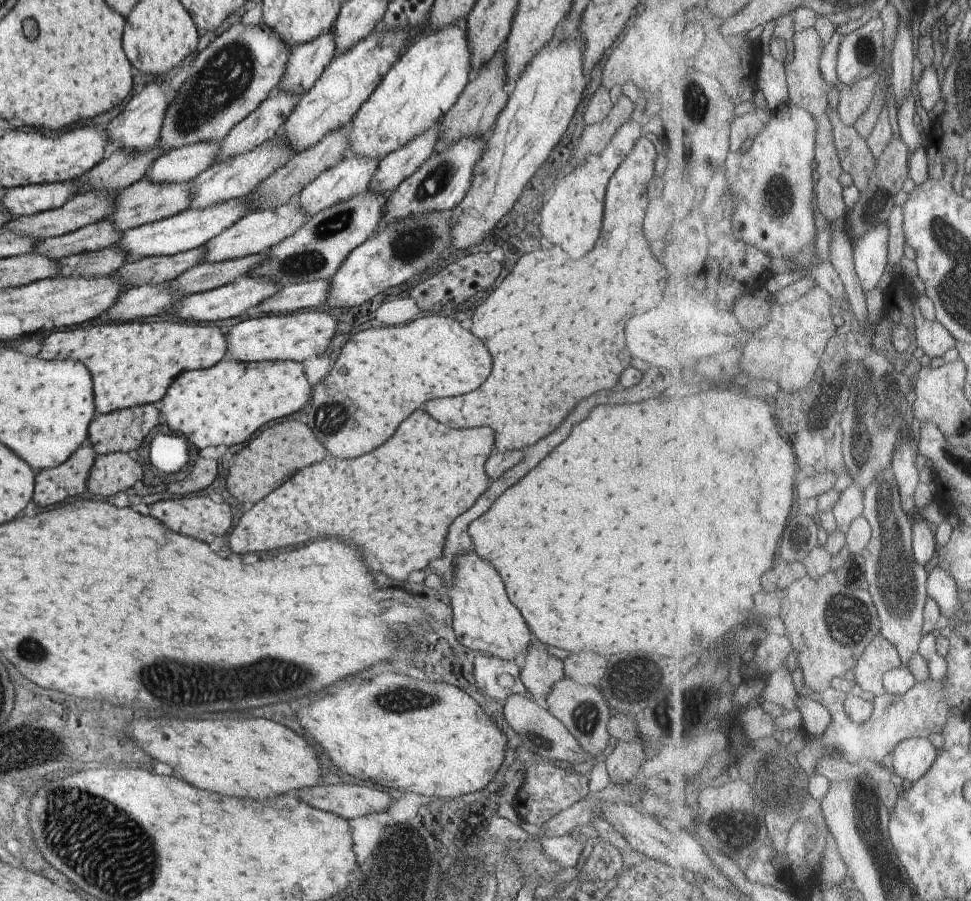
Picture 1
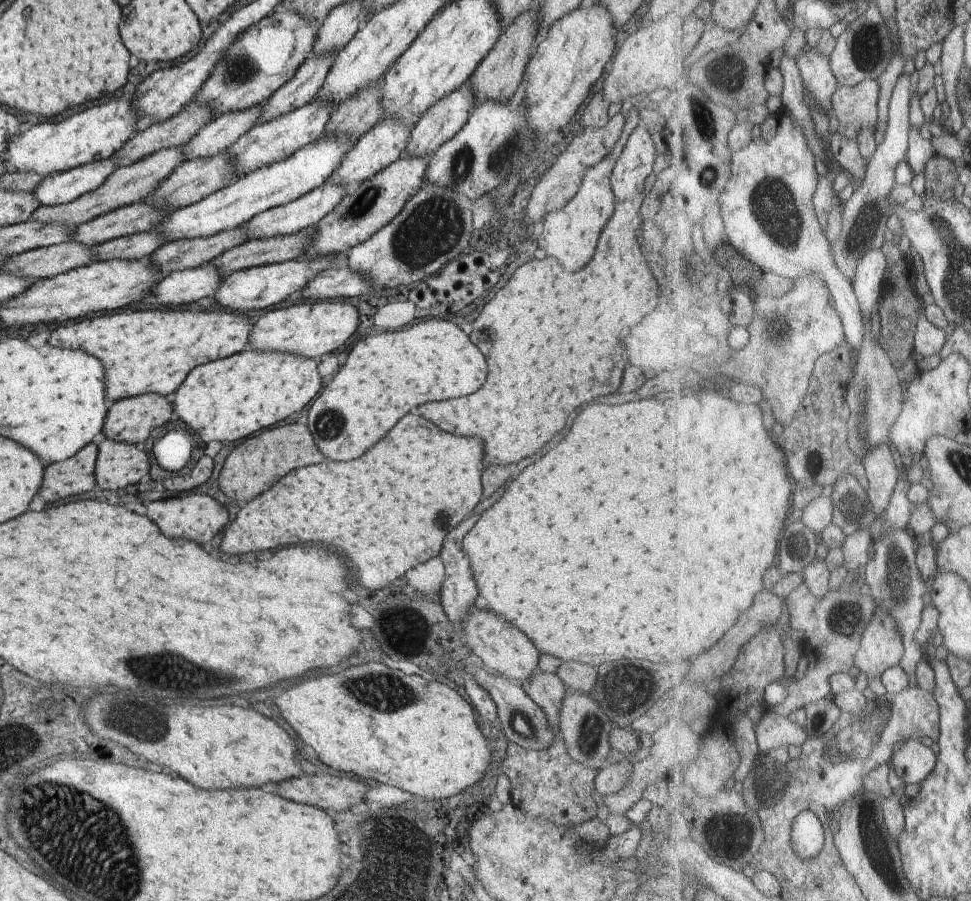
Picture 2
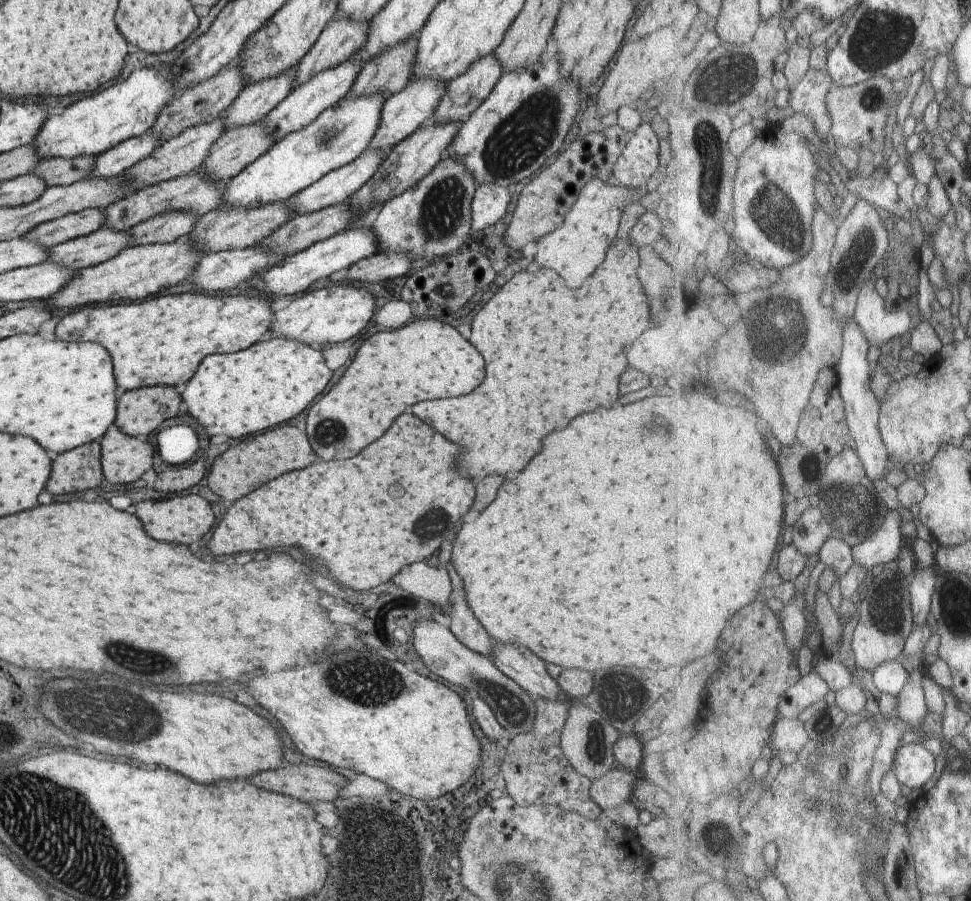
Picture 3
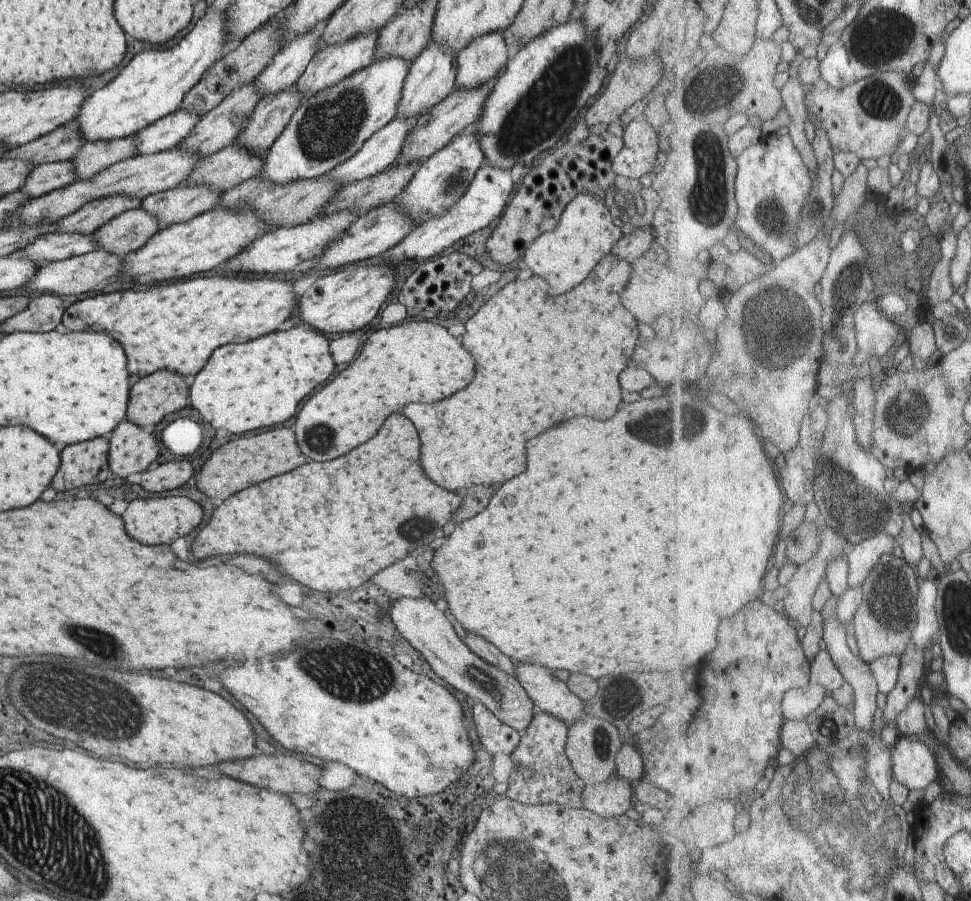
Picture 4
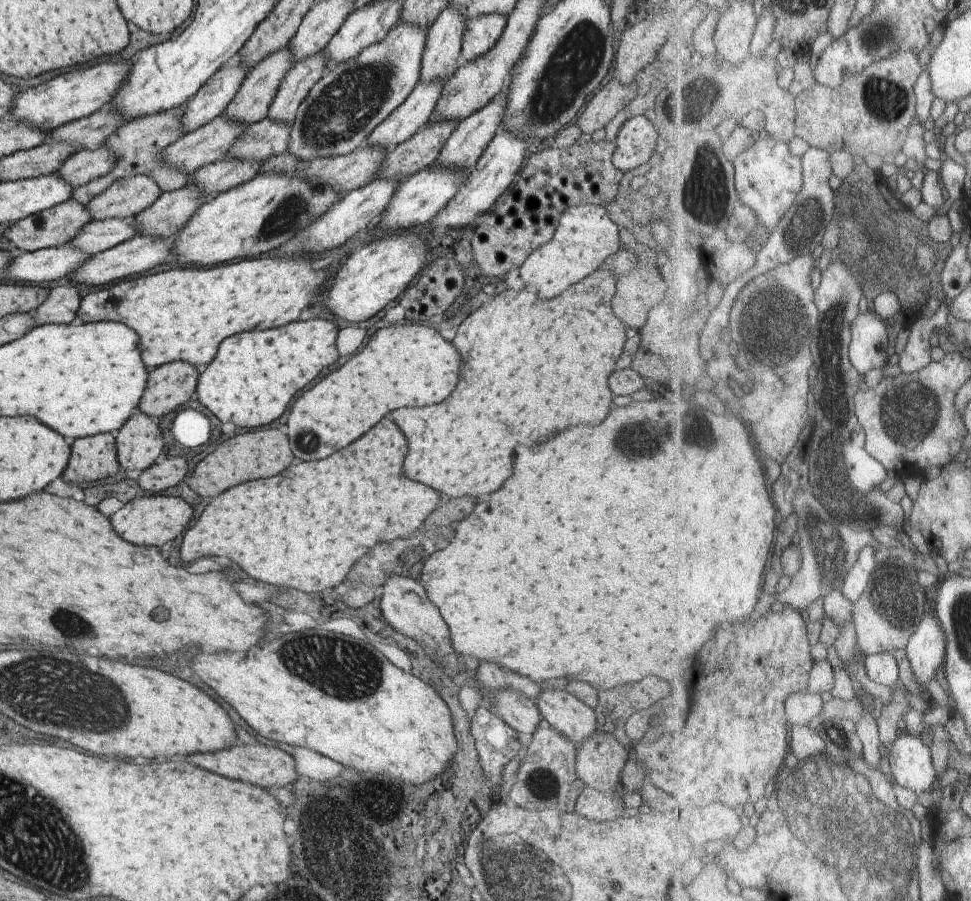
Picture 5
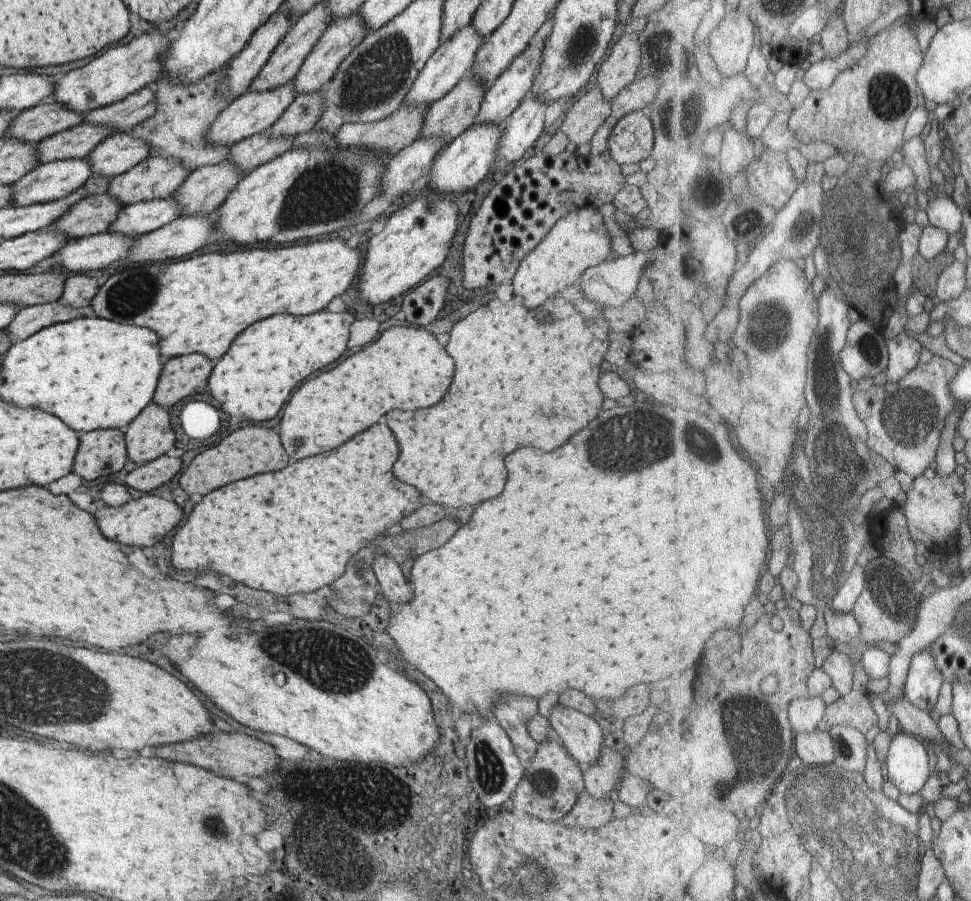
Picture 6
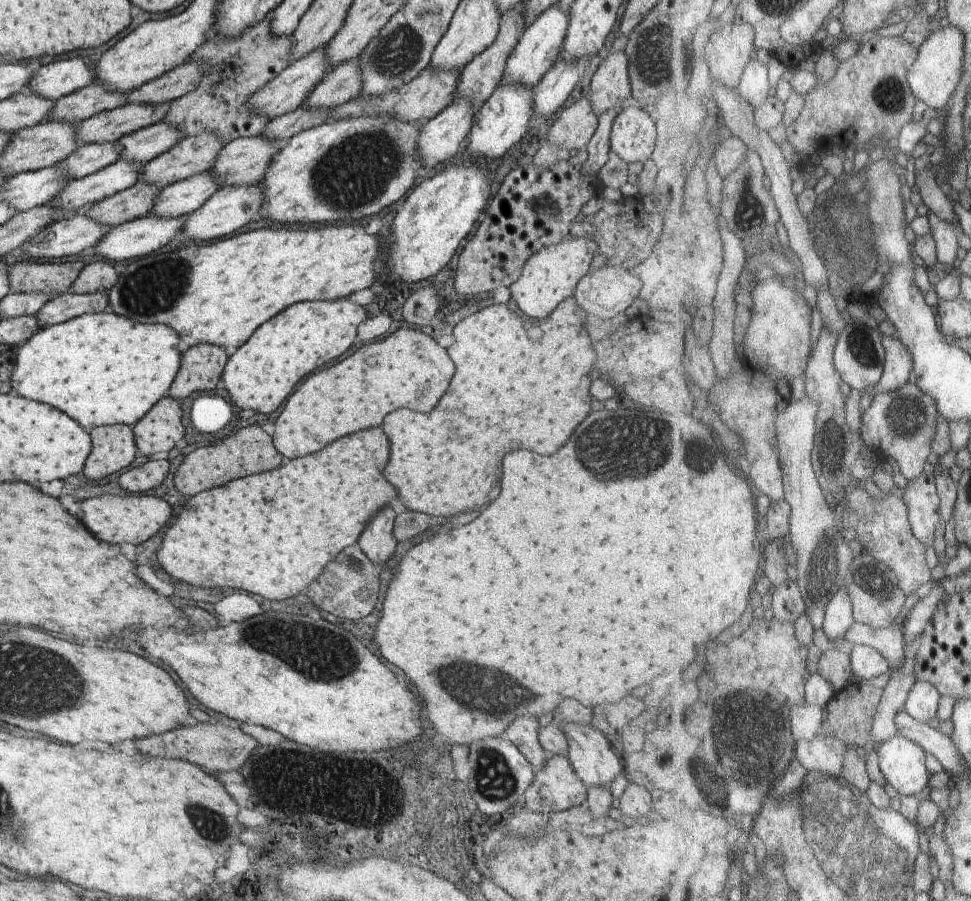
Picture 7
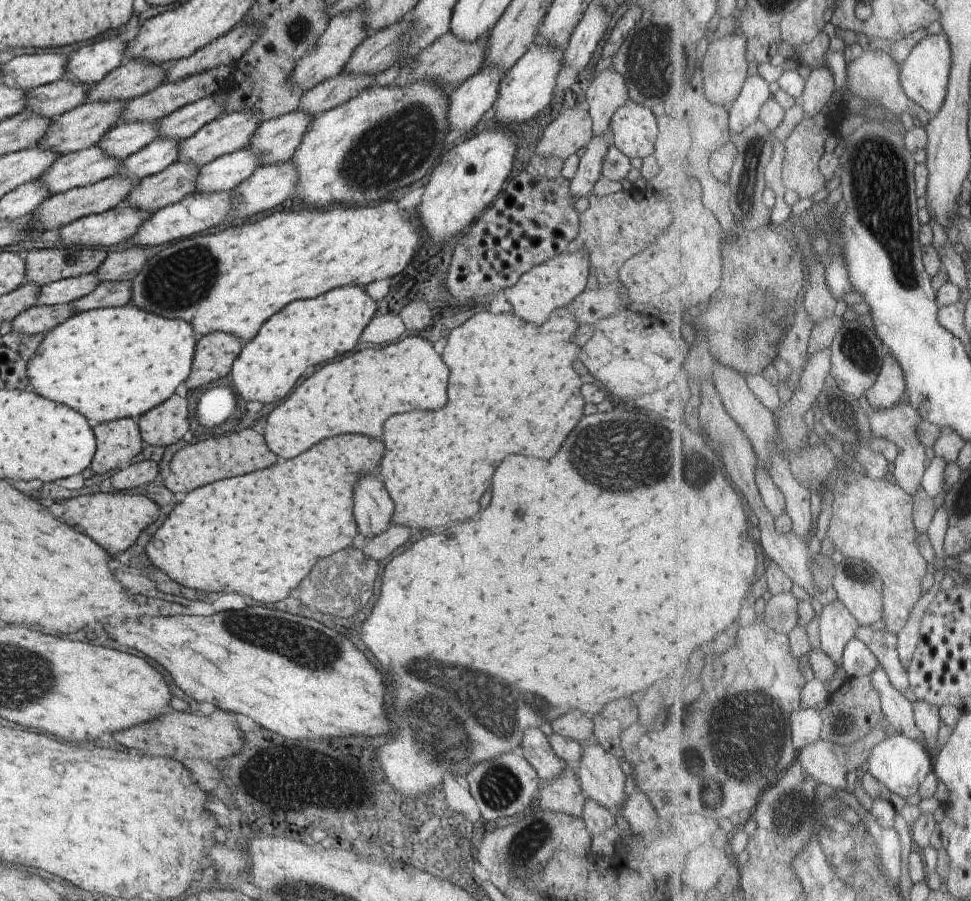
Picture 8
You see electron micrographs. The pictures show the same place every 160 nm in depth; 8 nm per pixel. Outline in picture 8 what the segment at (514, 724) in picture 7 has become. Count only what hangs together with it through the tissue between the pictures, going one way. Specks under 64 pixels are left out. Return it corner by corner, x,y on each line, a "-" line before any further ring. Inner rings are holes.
529,727
525,730
516,751
526,758
541,781
556,777
567,767
567,764
551,750
548,738
541,733
539,727

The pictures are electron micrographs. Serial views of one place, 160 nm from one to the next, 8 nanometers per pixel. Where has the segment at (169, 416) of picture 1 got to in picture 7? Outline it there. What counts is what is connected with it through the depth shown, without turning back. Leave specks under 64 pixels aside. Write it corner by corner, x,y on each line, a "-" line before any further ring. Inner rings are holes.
347,298
288,306
253,329
249,338
227,357
220,374
221,386
240,410
269,414
291,394
293,385
304,374
343,356
354,343
357,327
366,319
365,314
362,306
347,302

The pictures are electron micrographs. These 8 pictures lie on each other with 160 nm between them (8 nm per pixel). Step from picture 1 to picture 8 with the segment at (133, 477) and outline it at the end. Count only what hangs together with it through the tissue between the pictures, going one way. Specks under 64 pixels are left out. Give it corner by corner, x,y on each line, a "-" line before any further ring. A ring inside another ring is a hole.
171,394
167,400
135,420
142,441
151,446
165,447
175,444
189,430
187,414
189,410
185,398

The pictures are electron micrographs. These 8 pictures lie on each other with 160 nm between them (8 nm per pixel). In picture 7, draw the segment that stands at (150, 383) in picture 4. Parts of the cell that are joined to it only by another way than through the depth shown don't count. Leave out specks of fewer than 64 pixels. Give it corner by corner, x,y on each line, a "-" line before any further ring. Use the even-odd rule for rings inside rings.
211,343
182,348
179,368
166,396
181,401
193,392
213,390
219,382
227,357
221,347

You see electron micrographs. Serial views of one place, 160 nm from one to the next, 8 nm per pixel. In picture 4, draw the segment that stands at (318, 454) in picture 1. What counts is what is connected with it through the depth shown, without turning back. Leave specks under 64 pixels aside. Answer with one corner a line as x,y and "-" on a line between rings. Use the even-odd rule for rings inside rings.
271,428
259,434
249,434
229,440
211,452
201,472
196,477
196,487
209,498
226,499
237,490
271,478
275,474
289,472
305,464
305,456
297,450
295,437
289,428
-
179,459
176,462
165,462
153,470
145,470
140,474
140,486
148,493
159,494
169,492
185,484
193,474
189,462

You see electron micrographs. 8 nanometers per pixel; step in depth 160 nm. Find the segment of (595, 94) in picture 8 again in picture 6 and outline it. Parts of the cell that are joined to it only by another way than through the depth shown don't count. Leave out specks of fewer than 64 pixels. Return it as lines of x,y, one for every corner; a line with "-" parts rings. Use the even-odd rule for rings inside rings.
622,33
599,67
596,86
605,99
611,100
637,76
639,66
640,42
637,42
637,35

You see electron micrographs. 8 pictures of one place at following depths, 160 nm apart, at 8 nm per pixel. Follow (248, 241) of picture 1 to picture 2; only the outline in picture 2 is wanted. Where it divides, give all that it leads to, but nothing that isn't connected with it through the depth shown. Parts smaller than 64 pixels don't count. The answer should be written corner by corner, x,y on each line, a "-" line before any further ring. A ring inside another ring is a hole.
324,182
323,185
315,187
303,196
294,201
279,205
263,212
257,213
254,217
248,219
242,224
242,232
245,241
253,239
266,239
281,235
292,235
300,230
313,227
341,200
341,197
347,192
345,187
329,185

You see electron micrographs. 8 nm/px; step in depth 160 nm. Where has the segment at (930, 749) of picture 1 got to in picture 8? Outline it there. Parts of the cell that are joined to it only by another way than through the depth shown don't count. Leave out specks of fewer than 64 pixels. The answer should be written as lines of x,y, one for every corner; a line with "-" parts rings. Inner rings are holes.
895,735
878,744
871,753
866,769
870,770
879,781
884,782
894,793
909,798
921,790
923,780
934,770
934,755
931,750
916,739
905,735

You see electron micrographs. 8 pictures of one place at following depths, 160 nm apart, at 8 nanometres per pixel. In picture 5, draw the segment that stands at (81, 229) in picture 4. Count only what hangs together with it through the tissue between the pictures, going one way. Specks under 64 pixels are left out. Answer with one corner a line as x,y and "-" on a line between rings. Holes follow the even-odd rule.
130,176
114,180
83,206
93,221
126,219
147,208
161,193
149,176

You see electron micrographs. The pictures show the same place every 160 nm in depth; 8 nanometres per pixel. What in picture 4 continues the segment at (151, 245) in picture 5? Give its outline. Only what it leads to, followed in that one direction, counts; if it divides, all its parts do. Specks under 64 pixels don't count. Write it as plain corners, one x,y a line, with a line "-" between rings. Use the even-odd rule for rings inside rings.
93,250
82,255
75,255
62,261
41,264
34,275
22,288
31,292
47,292
47,295
63,296
63,294
83,294
89,290
99,290
115,279
120,271
123,257
105,251

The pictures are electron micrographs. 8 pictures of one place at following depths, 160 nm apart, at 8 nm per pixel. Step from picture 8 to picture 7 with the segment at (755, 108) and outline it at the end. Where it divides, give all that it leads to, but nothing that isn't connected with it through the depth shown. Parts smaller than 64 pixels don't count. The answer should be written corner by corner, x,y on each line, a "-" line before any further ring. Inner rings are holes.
755,58
749,64
749,70
745,70
743,73
742,81
737,89
746,101
759,106
759,104
767,102
769,92
773,87
776,87
776,85
775,82
769,80
769,66

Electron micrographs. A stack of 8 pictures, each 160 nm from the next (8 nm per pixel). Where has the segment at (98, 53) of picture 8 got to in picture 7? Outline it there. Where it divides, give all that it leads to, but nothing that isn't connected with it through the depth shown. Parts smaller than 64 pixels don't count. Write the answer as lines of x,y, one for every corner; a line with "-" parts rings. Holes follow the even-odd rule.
78,57
35,67
26,86
29,92
51,101
81,90
93,82
95,58

